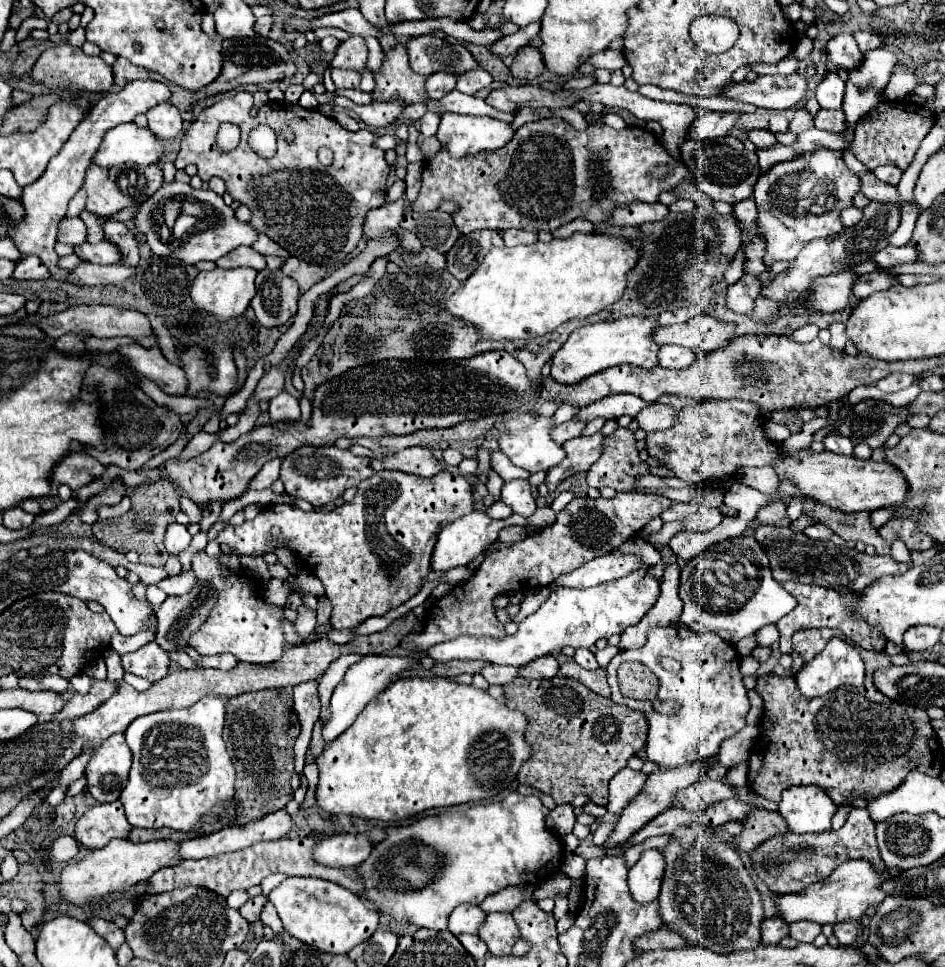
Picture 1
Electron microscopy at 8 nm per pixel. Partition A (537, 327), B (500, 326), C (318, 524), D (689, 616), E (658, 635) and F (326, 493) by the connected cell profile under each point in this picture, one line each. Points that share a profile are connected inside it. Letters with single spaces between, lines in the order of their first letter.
A B
C
D
E
F

